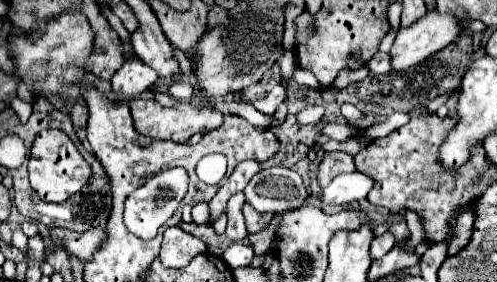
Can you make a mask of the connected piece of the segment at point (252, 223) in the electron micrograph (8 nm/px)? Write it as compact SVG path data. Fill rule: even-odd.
M244 203L242 213L244 213L244 217L246 217L248 235L254 235L254 233L258 233L258 231L266 229L266 227L268 227L268 223L272 221L272 217L274 217L274 213L258 213L258 211L256 211L254 207L250 207L248 203Z

